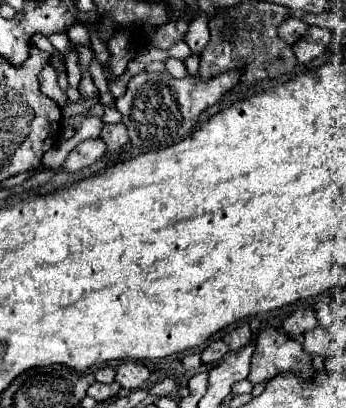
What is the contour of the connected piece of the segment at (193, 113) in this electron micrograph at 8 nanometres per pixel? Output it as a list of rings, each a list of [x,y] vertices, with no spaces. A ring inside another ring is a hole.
[[[241,70],[223,72],[211,80],[195,78],[191,74],[177,80],[169,72],[139,72],[129,80],[127,92],[117,98],[115,104],[121,114],[121,122],[127,126],[131,144],[143,150],[157,150],[185,138],[197,126],[201,112],[231,90],[239,78]]]

